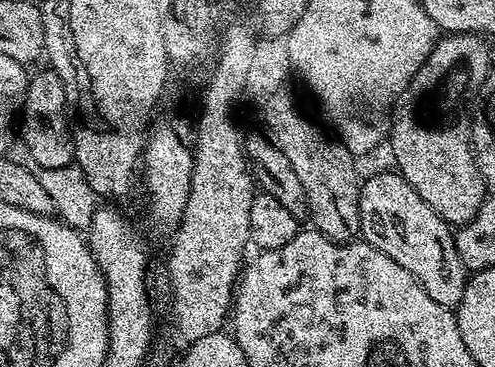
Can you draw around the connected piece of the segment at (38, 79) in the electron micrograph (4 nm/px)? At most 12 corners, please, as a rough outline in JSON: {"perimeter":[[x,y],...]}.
{"perimeter":[[53,68],[26,82],[22,137],[38,169],[74,161],[66,88]]}

